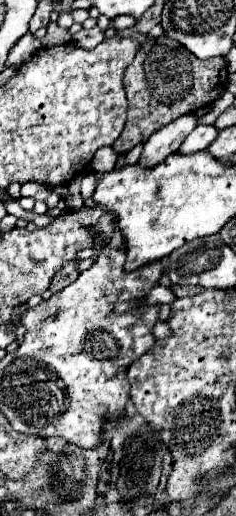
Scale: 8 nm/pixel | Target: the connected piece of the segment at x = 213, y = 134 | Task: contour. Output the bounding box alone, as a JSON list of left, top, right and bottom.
[179,124,219,152]

